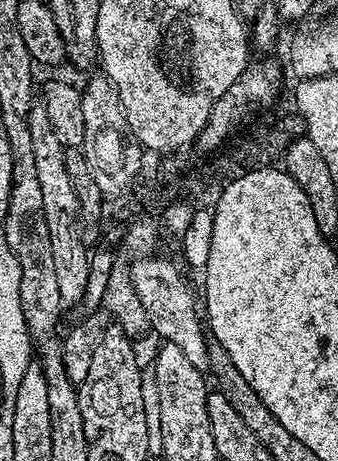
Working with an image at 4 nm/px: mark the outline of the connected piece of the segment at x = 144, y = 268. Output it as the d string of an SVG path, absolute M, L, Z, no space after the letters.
M148 257L135 258L138 260L129 264L131 284L144 305L153 334L158 334L159 340L176 345L176 349L183 351L184 357L188 357L188 361L192 361L198 371L205 372L210 365L208 335L204 330L199 308L198 311L194 308L194 295L190 292L189 285L182 283L177 267L168 260L144 258Z

